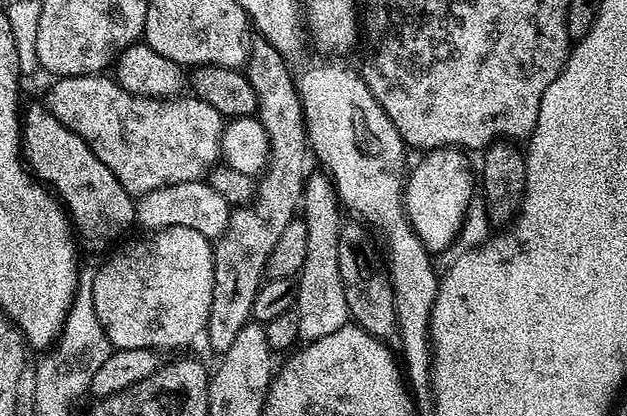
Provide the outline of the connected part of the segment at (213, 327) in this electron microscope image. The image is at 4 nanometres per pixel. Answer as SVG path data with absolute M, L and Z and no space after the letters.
M258 38L253 41L250 45L250 57L246 59L244 65L244 74L248 78L248 82L252 86L252 90L256 94L258 99L258 111L256 113L258 117L258 123L264 126L264 130L268 134L268 142L270 143L270 161L266 164L265 172L261 173L260 179L256 184L256 195L253 201L249 204L244 204L235 207L230 213L230 221L228 226L224 230L224 234L219 236L216 243L214 244L214 281L212 282L212 310L208 314L208 322L206 323L206 331L204 333L205 339L210 339L210 348L217 354L225 354L232 342L236 339L236 334L240 334L240 330L244 330L244 326L251 323L254 315L254 303L256 302L256 294L258 289L262 287L264 283L264 277L266 276L266 263L270 261L271 254L276 250L276 242L280 238L280 234L284 234L284 230L292 221L296 218L296 213L301 209L302 206L302 193L306 191L306 182L308 177L311 175L312 169L312 153L310 150L309 143L306 139L306 116L302 113L302 103L298 97L298 85L296 83L295 73L290 73L287 57L281 56L276 50L276 46L272 46L266 39Z

